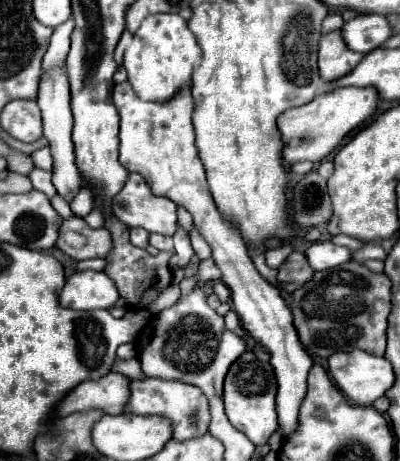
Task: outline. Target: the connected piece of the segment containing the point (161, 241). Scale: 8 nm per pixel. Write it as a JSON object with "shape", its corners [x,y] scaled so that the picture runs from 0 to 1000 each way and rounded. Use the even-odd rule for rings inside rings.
{"shape":[[[380,505],[380,510],[375,510],[375,531],[380,531],[380,536],[390,536],[395,544],[435,544],[430,514],[420,514],[420,510]]]}

